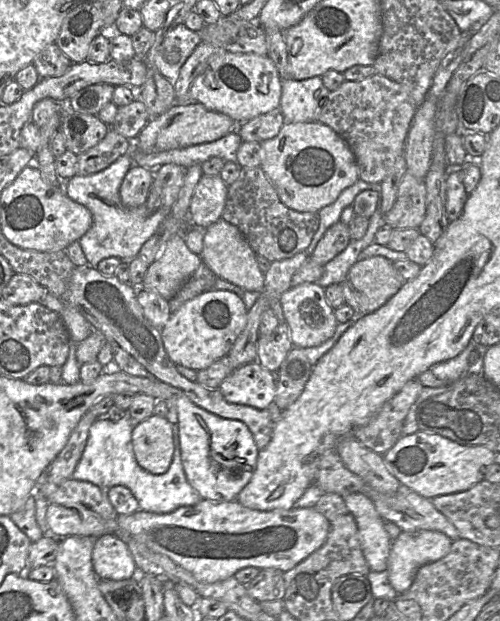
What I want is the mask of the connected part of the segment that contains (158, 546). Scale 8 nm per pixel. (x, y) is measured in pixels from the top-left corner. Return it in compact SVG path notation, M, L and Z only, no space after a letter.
M202 499L196 505L179 507L175 511L165 514L138 509L129 515L118 514L115 519L111 520L104 520L90 510L80 511L76 508L49 503L46 520L52 534L57 538L68 536L98 538L106 534L129 535L144 543L154 552L169 557L177 565L189 571L198 581L208 584L226 580L246 567L274 568L285 573L318 550L325 543L330 531L328 519L314 507L259 511L249 509L236 500L214 502Z

